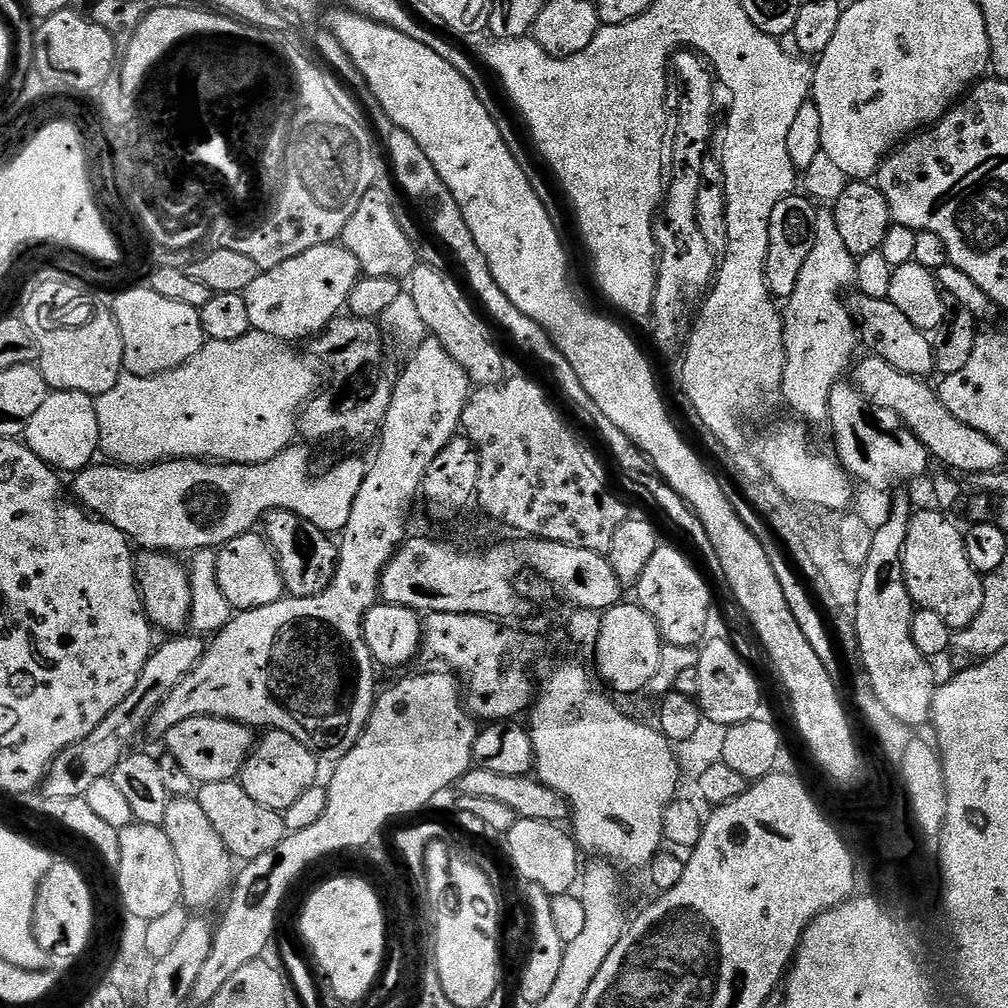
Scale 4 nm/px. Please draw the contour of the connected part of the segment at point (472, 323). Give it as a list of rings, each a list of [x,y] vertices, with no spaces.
[[[420,262],[417,263],[415,270],[408,277],[408,283],[410,283],[408,294],[414,298],[414,306],[417,307],[418,314],[421,315],[425,329],[431,334],[433,339],[440,341],[443,349],[462,366],[473,385],[488,387],[500,384],[506,376],[506,371],[504,372],[504,358],[501,352],[494,343],[488,340],[483,322],[478,319],[477,314],[466,302],[461,290],[439,272],[440,270],[437,267]]]

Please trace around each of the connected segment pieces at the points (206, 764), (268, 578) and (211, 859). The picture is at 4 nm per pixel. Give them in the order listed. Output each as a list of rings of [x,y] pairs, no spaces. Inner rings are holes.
[[[199,716],[182,722],[182,726],[174,726],[174,730],[167,734],[166,743],[167,755],[178,758],[178,766],[182,766],[182,770],[186,770],[186,774],[190,774],[197,785],[202,785],[236,780],[239,777],[254,747],[254,732],[247,724],[240,724],[237,720]]]
[[[253,530],[226,542],[218,549],[218,586],[226,594],[226,602],[236,612],[249,612],[258,606],[270,606],[270,602],[285,599],[284,579],[278,570],[276,555],[259,531]]]
[[[192,796],[169,799],[163,822],[166,838],[174,846],[178,870],[182,874],[182,900],[189,909],[212,908],[229,895],[234,881],[234,857],[226,850],[226,842],[218,838],[218,830],[210,826],[202,806]]]

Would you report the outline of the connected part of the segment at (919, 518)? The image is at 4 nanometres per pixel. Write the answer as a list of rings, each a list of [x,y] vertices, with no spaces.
[[[917,511],[908,524],[904,577],[917,609],[934,610],[953,630],[971,628],[984,601],[984,577],[970,566],[964,532],[943,511]]]

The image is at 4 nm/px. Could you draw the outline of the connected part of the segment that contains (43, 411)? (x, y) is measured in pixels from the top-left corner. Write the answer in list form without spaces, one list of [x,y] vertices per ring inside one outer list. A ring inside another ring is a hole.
[[[49,391],[46,402],[34,413],[34,418],[26,426],[23,443],[42,462],[46,462],[57,473],[75,474],[87,468],[97,459],[100,452],[100,431],[95,399],[81,392]]]

